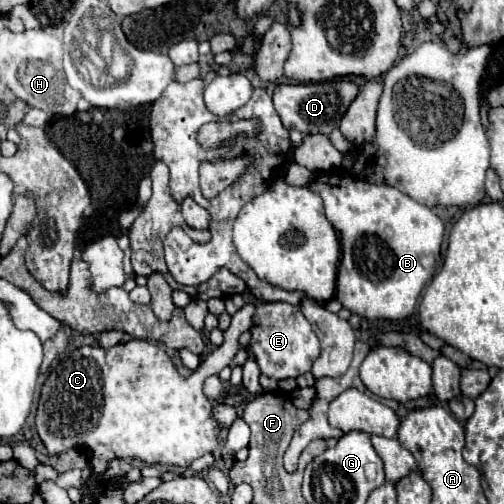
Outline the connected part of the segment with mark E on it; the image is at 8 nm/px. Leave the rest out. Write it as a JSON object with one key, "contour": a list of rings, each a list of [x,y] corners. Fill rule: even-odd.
{"contour":[[[262,303],[252,317],[250,333],[252,339],[248,349],[256,359],[260,373],[276,381],[282,381],[286,377],[298,377],[310,371],[314,359],[320,355],[320,343],[310,323],[302,315],[300,307],[294,307],[290,303]]]}

